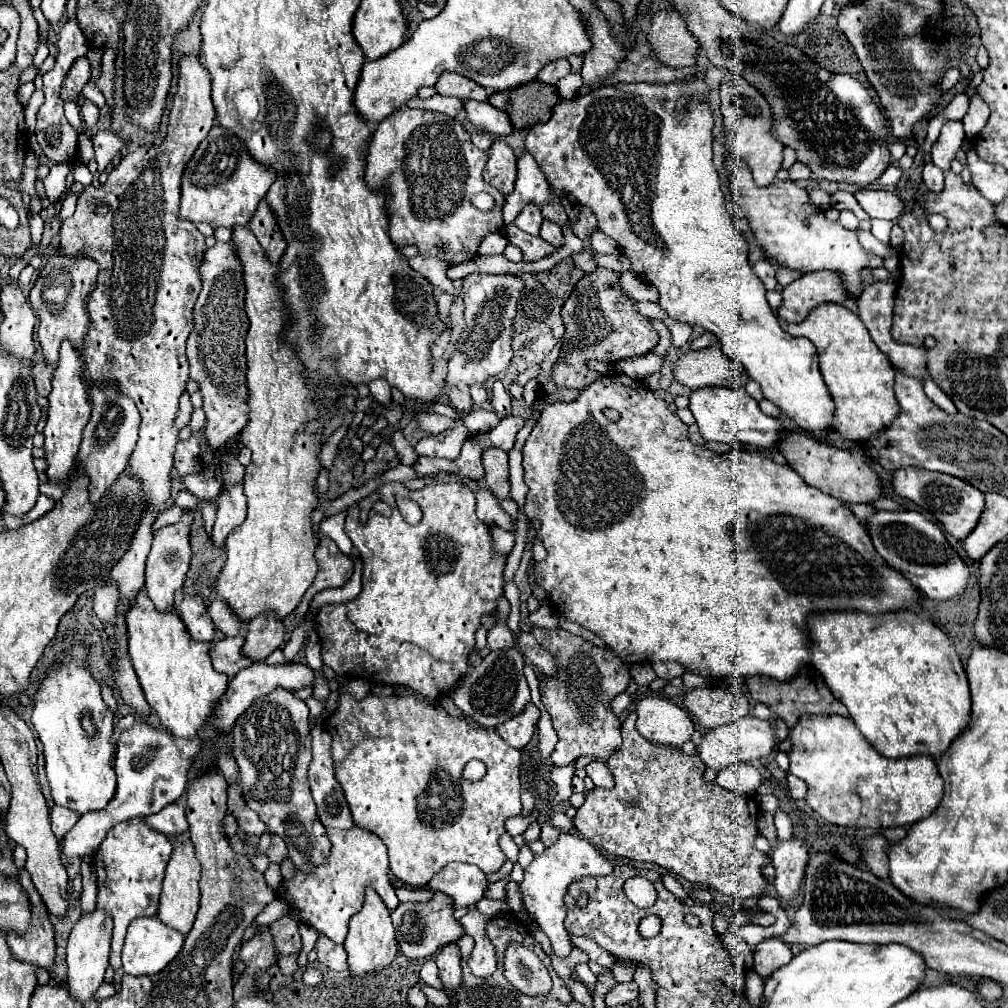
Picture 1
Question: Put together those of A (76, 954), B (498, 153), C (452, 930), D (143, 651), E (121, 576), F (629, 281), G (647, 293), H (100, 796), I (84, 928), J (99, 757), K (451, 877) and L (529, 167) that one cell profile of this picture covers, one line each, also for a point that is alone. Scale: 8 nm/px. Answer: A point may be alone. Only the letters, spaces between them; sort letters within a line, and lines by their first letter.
A I
B
C
D
E
F G
H J
K
L

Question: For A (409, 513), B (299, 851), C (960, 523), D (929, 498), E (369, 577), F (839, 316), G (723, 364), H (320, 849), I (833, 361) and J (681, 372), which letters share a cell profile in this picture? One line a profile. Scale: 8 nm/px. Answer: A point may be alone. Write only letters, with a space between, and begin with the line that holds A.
A
B H
C D
E
F I
G J

